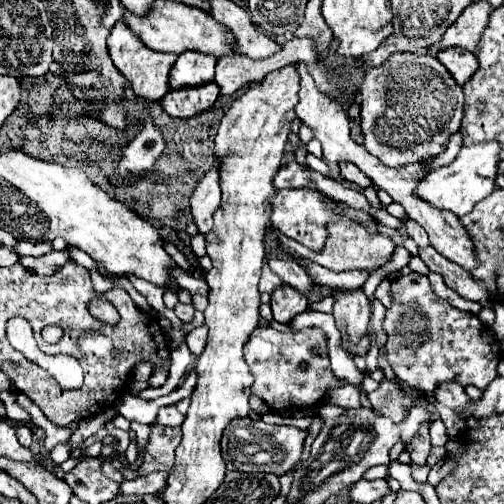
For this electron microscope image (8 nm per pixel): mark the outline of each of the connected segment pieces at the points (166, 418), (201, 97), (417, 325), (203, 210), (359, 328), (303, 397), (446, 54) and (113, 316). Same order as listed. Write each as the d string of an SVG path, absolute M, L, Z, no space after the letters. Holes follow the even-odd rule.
M175 406L159 408L159 418L157 418L159 424L167 424L167 426L181 426L183 420L185 420L185 416L183 416Z
M209 82L205 86L197 86L197 90L177 90L177 94L165 94L159 104L173 118L191 118L209 110L219 96L219 86Z
M411 272L391 282L391 308L385 312L383 330L387 334L387 362L395 376L417 392L429 394L441 382L457 382L461 386L473 384L485 390L497 376L495 368L501 360L501 342L475 314L463 312L447 300L439 300L423 274ZM407 332L415 342L407 344ZM417 340L421 342L417 344Z
M215 158L213 168L205 172L205 178L199 180L195 192L191 194L191 214L201 234L207 234L213 228L213 212L221 206L219 166L221 160Z
M333 290L335 308L333 316L337 328L347 334L349 344L359 344L367 332L369 324L369 306L363 290Z
M255 328L245 344L245 360L255 378L251 392L259 396L271 410L313 406L325 398L329 388L339 386L339 380L333 376L329 366L325 334L321 328L303 328L287 334L281 334L275 328ZM315 348L319 348L319 354Z
M461 48L443 50L441 54L437 54L437 58L451 72L451 76L455 78L455 82L459 86L463 86L479 68L479 62L477 62L475 54L469 54L467 50L461 50Z
M93 300L91 304L89 304L89 312L95 316L95 318L99 318L99 320L103 320L103 322L107 322L107 324L116 324L119 321L119 314L109 302L105 302L105 300Z

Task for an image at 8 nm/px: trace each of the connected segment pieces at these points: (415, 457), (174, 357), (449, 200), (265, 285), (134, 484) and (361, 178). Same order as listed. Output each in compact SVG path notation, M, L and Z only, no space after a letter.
M425 426L425 430L421 430L421 434L417 434L417 438L413 438L413 442L409 442L409 446L405 446L405 448L411 456L413 466L425 466L425 460L427 460L429 450L431 450L429 426Z
M185 340L171 352L171 366L169 366L169 376L167 376L167 382L155 390L143 390L139 392L141 398L145 400L153 400L153 398L159 398L159 396L167 396L171 394L183 380L185 380L185 372L187 368L191 368L195 364L195 358L191 354L191 350L187 348Z
M479 142L463 146L455 162L451 162L447 168L433 170L429 176L421 180L421 186L417 186L417 194L421 194L421 198L425 198L427 202L441 210L451 210L457 216L469 214L479 200L487 198L495 190L497 166L501 162L499 152L501 152L499 142Z
M265 264L261 270L261 280L259 280L259 292L273 292L277 286L281 286L281 278L277 278L277 274L273 274L269 270L269 266Z
M159 470L147 476L139 476L135 480L125 480L121 482L121 494L157 494L159 490L163 490L167 484L167 472Z
M341 162L339 164L341 168L341 176L349 182L355 182L359 188L365 188L365 186L371 186L371 180L355 166L355 164L349 164L349 162Z

